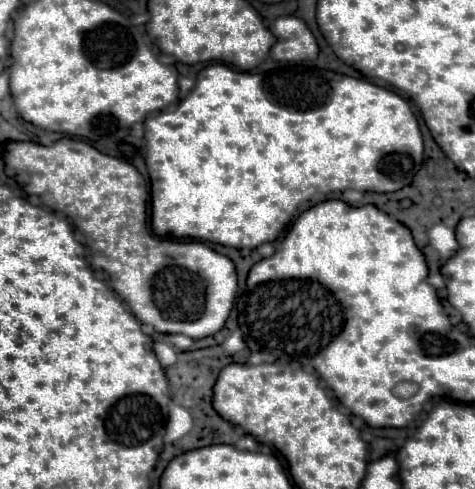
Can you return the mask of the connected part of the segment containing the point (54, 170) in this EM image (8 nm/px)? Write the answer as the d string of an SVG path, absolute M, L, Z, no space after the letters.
M63 138L53 146L41 146L33 142L13 144L13 148L5 152L5 172L15 178L29 196L39 198L41 204L55 212L67 214L81 236L81 242L87 246L89 266L121 296L123 302L129 304L139 322L151 324L157 332L163 334L185 334L189 338L205 338L225 326L239 290L235 264L227 256L201 242L173 242L157 238L145 230L147 182L133 164L101 154L91 144L81 140Z

